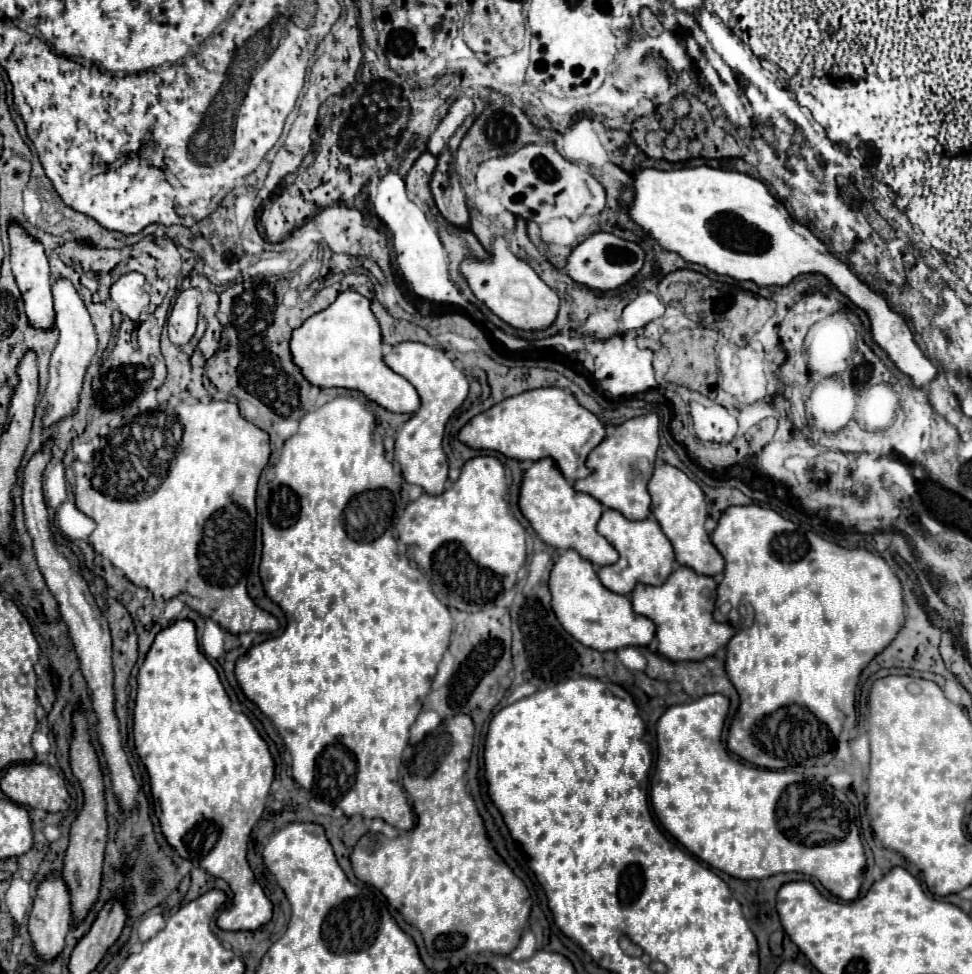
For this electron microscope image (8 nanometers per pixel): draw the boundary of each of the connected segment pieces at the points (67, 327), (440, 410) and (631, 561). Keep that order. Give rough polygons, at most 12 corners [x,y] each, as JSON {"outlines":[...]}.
{"outlines":[[[66,278],[52,280],[58,344],[44,426],[70,416],[96,332]],[[392,346],[384,362],[416,388],[394,462],[408,484],[440,494],[444,426],[468,380],[442,350]],[[604,508],[598,532],[620,554],[598,568],[616,594],[660,586],[674,550],[654,518]]]}

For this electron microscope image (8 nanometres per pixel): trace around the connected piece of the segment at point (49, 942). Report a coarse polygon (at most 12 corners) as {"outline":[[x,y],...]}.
{"outline":[[60,874],[40,882],[28,924],[42,958],[62,952],[70,890]]}

